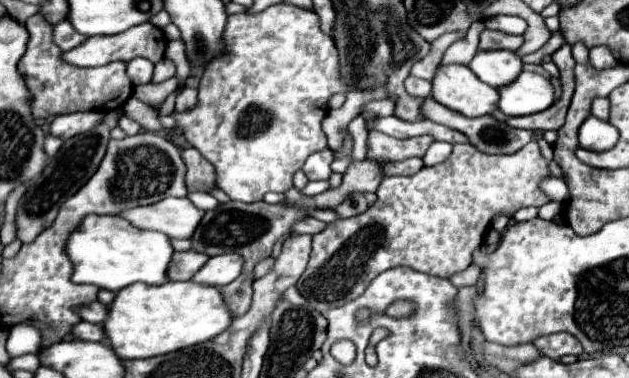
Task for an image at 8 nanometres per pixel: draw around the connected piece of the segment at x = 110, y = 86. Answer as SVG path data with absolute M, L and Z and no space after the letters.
M35 18L29 22L29 44L27 44L27 52L23 54L23 58L19 60L19 74L25 80L27 90L31 92L31 114L33 118L51 118L51 116L59 116L59 114L67 114L67 112L79 112L79 110L115 110L121 108L127 98L133 92L133 84L125 74L125 62L111 62L107 66L99 66L99 68L79 68L79 66L71 66L67 64L61 54L63 50L59 46L55 46L53 42L53 34L51 34L53 26L49 22L45 22L43 18Z

